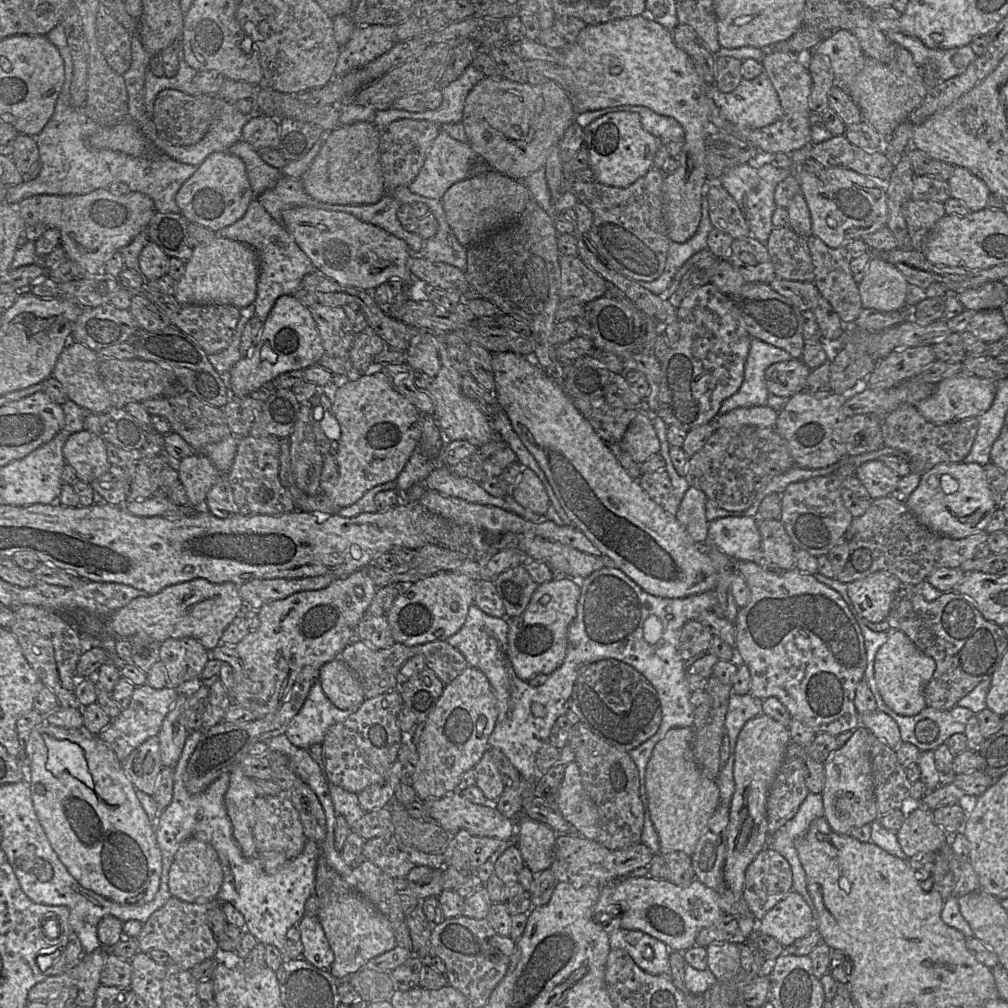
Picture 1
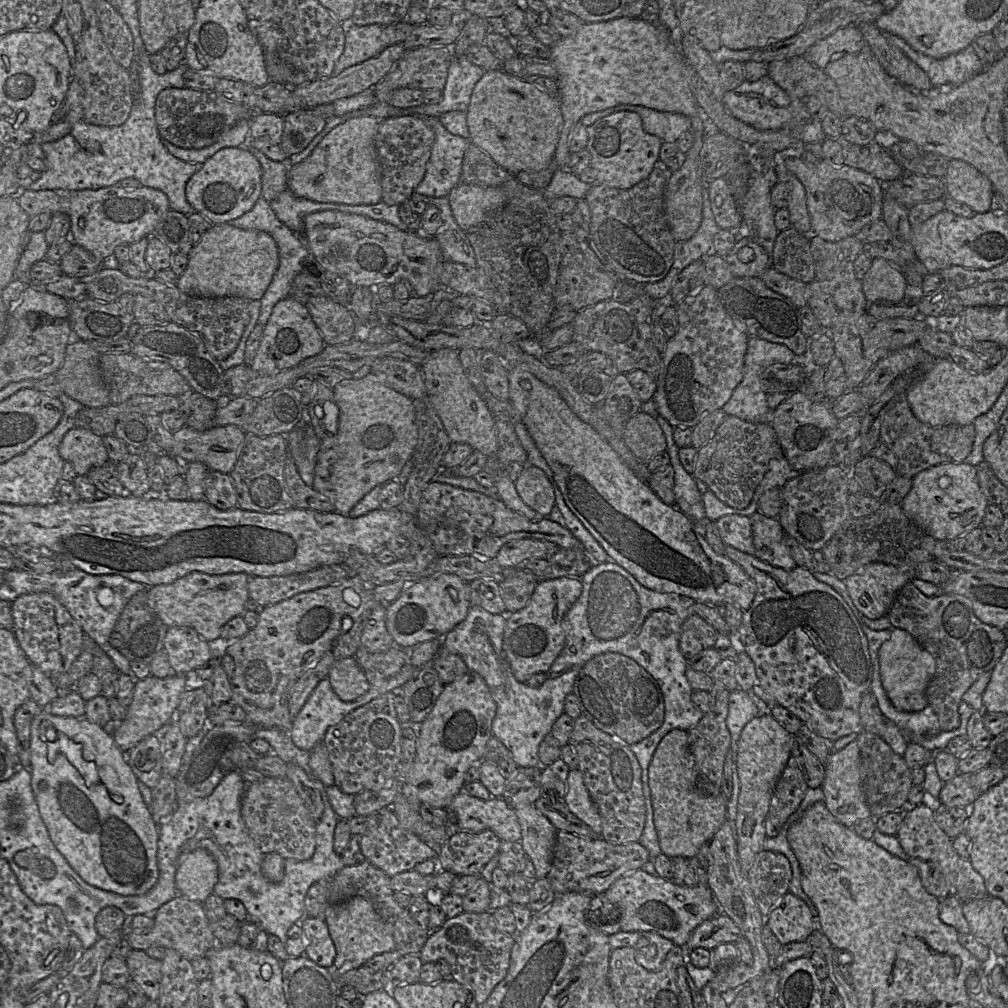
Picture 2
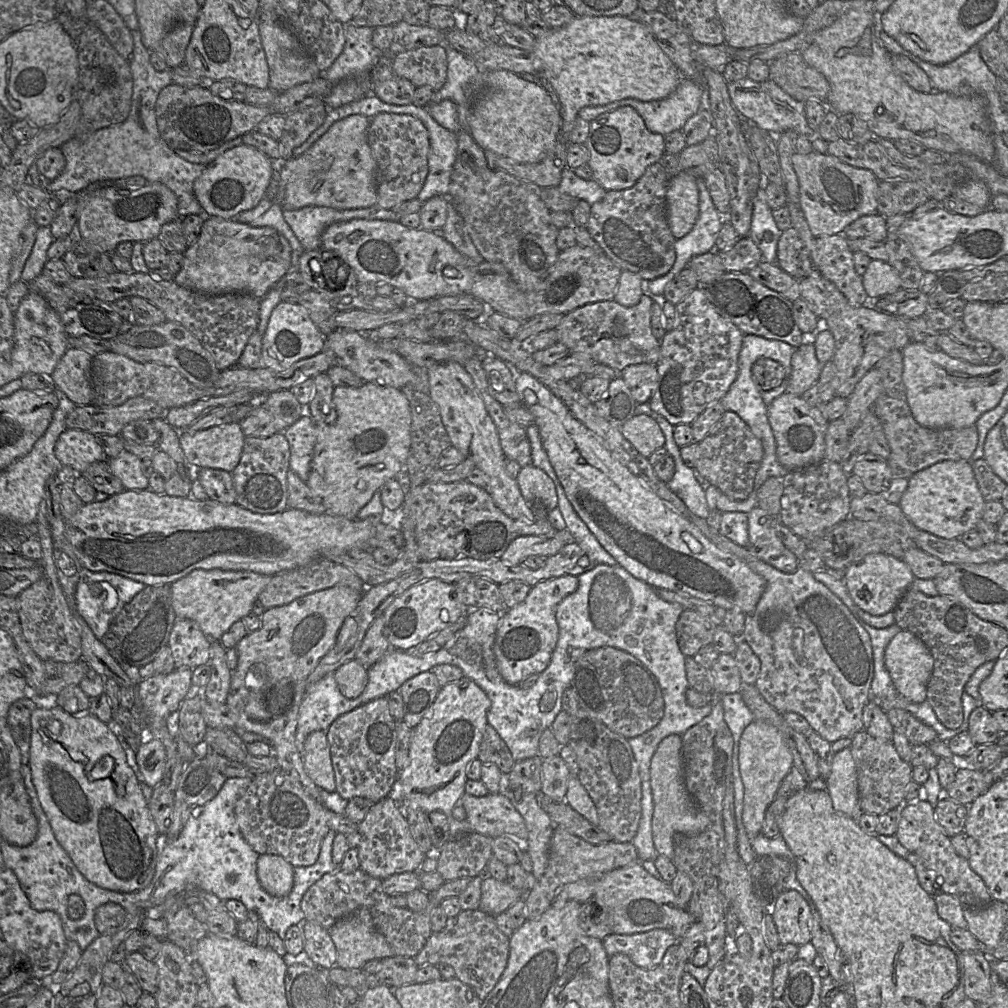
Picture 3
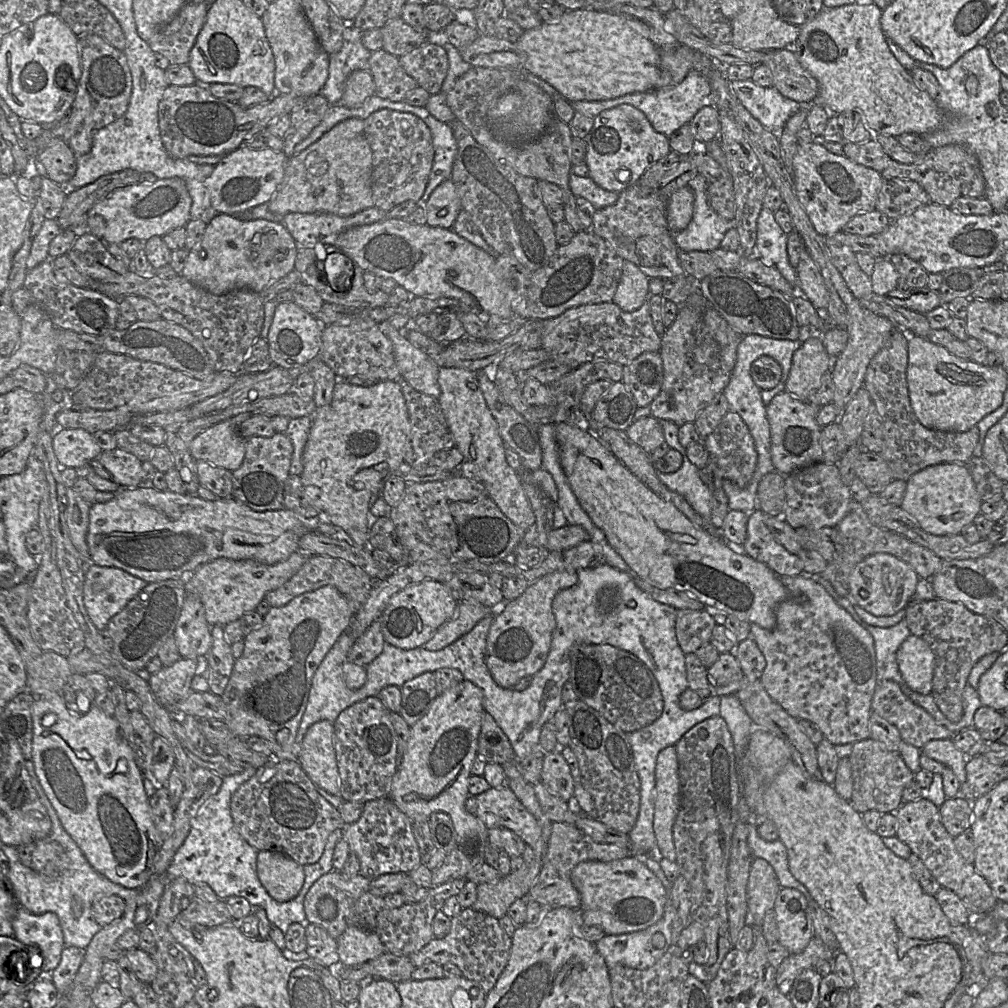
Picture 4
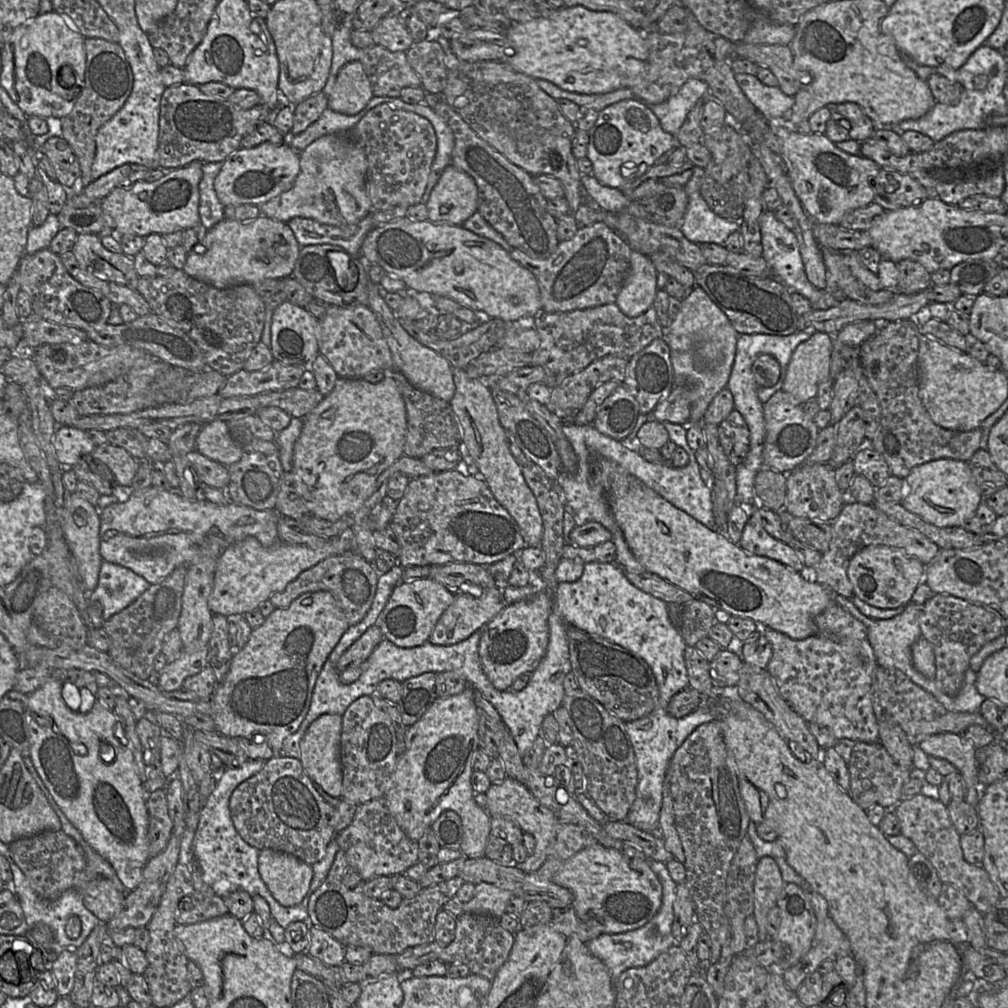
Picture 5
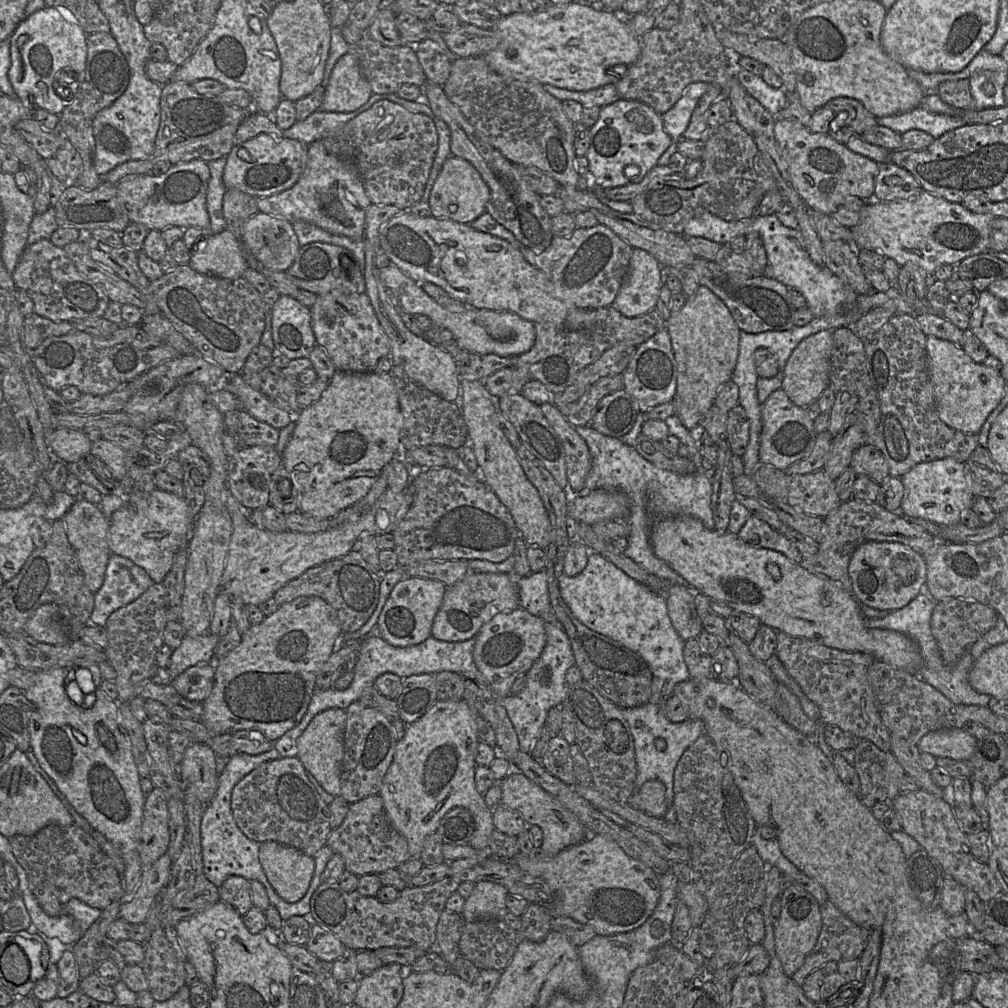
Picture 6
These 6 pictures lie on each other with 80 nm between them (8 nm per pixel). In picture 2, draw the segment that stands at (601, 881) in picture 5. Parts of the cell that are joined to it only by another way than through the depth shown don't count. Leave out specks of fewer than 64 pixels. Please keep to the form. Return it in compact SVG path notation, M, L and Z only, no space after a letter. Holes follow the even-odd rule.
M639 869L626 874L616 880L606 891L608 902L615 906L611 916L616 914L623 932L650 931L672 941L675 946L684 947L691 932L703 921L720 913L716 899L708 886L696 885L694 887L681 887L671 880L666 880L658 875L653 876Z

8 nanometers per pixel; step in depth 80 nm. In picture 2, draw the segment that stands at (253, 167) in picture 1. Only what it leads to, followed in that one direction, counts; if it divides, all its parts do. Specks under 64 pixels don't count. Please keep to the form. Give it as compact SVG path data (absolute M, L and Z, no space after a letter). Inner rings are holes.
M249 147L252 154L259 161L262 168L262 191L261 197L269 203L272 202L282 191L287 189L288 166L283 162L273 161L259 150Z

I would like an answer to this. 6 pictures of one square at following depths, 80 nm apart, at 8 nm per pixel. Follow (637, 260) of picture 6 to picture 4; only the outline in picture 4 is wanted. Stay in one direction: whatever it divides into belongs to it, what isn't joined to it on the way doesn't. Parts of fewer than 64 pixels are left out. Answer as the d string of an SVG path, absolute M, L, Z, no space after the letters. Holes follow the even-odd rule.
M624 261L613 302L625 312L639 309L649 297L649 281L650 278L639 267L630 261Z

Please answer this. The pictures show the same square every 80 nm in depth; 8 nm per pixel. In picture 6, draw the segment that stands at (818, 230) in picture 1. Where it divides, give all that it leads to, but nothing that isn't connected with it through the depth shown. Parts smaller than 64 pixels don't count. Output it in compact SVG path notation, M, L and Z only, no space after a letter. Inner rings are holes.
M776 119L774 135L791 182L808 207L831 215L848 196L875 199L878 163L854 153L826 133L815 133L801 123Z

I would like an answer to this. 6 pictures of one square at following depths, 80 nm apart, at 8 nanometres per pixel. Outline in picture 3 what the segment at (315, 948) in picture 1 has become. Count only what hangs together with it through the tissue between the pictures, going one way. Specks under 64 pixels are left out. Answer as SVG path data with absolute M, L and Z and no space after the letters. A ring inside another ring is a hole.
M314 921L302 924L304 952L317 967L330 970L336 965L337 951L329 930Z

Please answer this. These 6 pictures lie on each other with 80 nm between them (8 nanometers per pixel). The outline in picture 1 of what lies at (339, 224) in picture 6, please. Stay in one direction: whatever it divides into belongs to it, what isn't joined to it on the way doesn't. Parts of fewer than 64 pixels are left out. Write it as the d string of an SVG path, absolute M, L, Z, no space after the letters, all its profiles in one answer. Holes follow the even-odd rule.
M372 122L340 125L326 138L301 177L305 191L314 199L329 204L374 204L386 188L379 156L380 131Z

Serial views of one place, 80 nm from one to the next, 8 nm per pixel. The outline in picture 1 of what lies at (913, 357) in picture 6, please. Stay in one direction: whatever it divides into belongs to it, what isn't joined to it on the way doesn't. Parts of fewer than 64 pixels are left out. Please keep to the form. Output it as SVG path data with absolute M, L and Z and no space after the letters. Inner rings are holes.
M901 404L885 415L881 424L884 446L896 448L909 457L911 472L922 474L945 462L961 463L970 452L978 429L976 417L944 424L926 420L915 405Z

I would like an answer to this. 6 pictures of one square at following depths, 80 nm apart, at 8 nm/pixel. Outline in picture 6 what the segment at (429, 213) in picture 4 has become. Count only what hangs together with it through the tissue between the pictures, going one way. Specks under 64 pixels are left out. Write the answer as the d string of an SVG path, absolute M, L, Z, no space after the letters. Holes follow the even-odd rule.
M450 155L433 184L428 202L431 216L469 224L486 211L489 198L489 187L478 170L467 160Z

